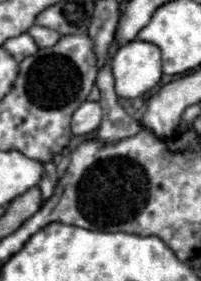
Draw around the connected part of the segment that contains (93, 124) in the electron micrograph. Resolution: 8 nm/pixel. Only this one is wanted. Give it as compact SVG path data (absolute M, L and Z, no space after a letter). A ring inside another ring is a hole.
M85 100L71 118L71 132L77 136L85 136L91 134L99 128L101 124L101 106L99 102L89 102Z

